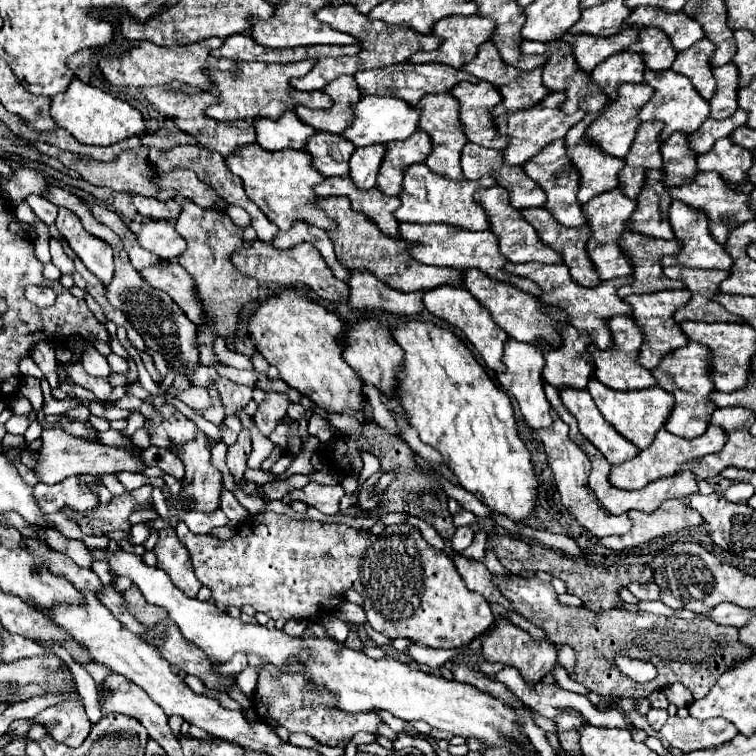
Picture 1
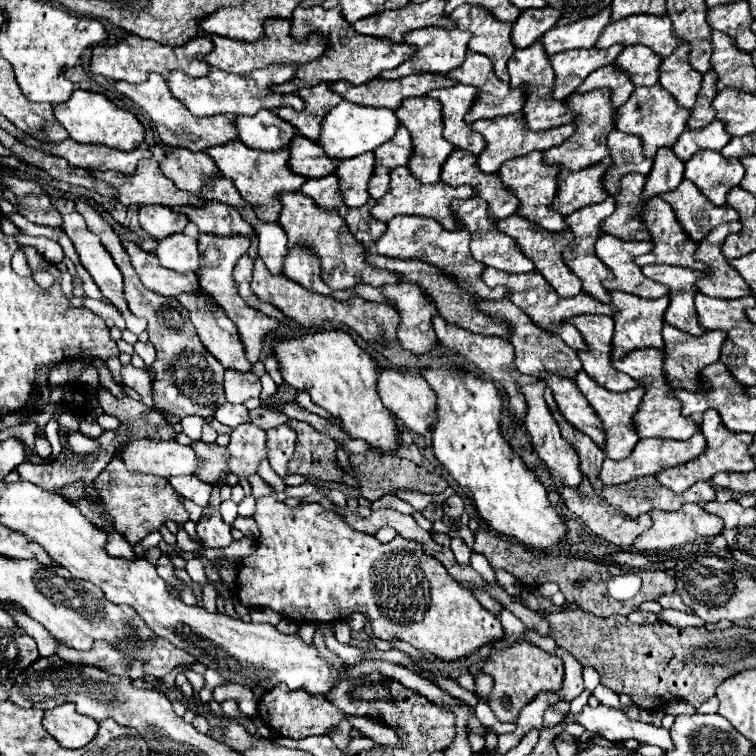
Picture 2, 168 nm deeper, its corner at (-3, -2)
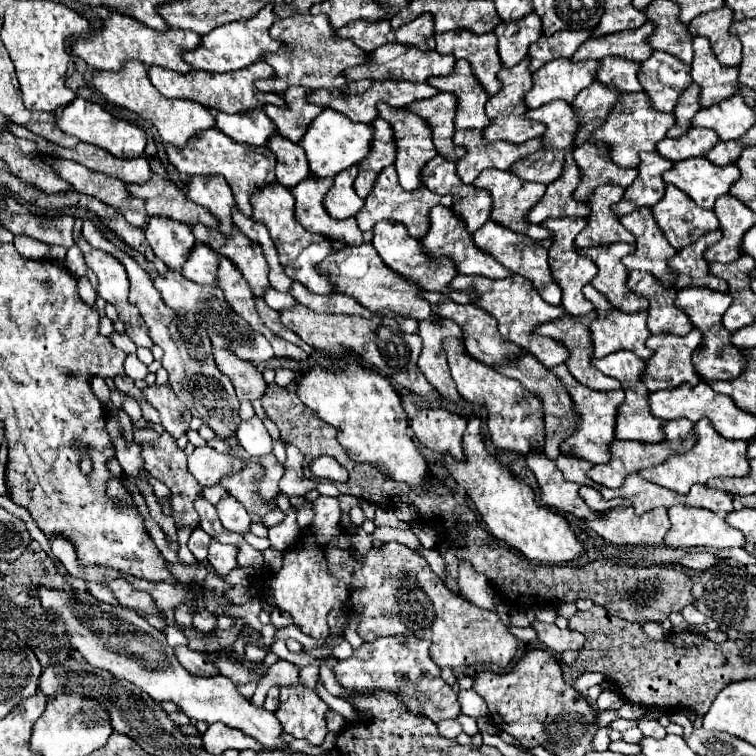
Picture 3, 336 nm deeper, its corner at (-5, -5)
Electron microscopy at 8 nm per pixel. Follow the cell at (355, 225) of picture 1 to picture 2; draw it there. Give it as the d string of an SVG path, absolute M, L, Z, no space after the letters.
M284 193L282 195L282 215L280 225L288 235L288 247L294 243L304 243L312 251L316 251L322 259L322 279L332 289L352 289L356 283L366 283L372 287L384 287L390 283L400 283L396 275L388 275L388 271L376 271L368 267L368 259L364 259L366 249L360 241L348 231L344 219L336 213L336 209L322 209L306 197L304 193Z

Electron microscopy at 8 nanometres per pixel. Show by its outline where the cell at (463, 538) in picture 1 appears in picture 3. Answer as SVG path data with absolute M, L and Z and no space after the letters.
M462 564L460 566L460 574L458 574L458 586L460 586L460 594L464 600L468 600L470 604L484 608L484 610L494 610L494 588L490 586L490 582L486 582L486 576L476 574L470 564Z

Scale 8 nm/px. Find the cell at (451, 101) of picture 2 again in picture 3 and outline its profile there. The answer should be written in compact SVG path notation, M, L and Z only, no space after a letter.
M438 92L432 98L412 102L410 106L406 106L406 110L414 112L422 120L426 120L426 124L432 130L434 148L438 150L438 154L442 158L446 158L448 162L456 162L458 158L462 158L466 154L464 148L452 144L452 134L454 134L454 122L452 120L454 120L454 110L456 110L454 94Z

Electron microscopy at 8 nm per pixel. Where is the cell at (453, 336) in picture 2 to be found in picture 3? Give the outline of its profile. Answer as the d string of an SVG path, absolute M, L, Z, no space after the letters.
M448 338L444 342L444 350L448 354L448 366L452 372L452 378L458 386L458 392L472 404L478 404L488 414L488 434L496 448L512 450L522 456L530 454L532 450L544 448L544 422L542 422L542 404L540 400L530 394L518 380L506 378L498 372L494 372L490 366L484 366L482 362L470 358L464 350L462 342L456 342L454 338Z

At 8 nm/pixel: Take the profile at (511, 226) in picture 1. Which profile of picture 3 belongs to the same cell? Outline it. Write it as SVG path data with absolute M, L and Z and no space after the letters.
M434 206L434 210L430 210L430 230L426 232L426 236L422 238L420 244L434 258L440 258L440 256L450 258L454 262L454 268L458 274L466 274L466 276L480 274L480 276L488 276L488 278L506 278L512 274L502 264L498 264L490 254L484 254L482 250L478 250L474 246L472 234L466 230L466 224L460 218L456 218L446 206Z

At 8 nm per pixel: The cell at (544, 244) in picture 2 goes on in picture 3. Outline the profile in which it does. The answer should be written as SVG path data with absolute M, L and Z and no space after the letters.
M492 220L486 222L484 226L480 226L480 230L476 230L472 234L472 240L474 240L476 248L480 248L486 254L492 254L504 268L508 268L510 272L520 274L522 278L530 280L534 284L534 288L538 290L538 294L542 294L542 300L546 300L552 306L560 304L562 290L554 282L554 278L550 274L550 268L548 268L548 262L546 262L548 260L546 252L550 248L548 240L530 240L530 238L526 238L522 234L514 234L512 230L508 230L508 228L500 226L500 224L494 224Z

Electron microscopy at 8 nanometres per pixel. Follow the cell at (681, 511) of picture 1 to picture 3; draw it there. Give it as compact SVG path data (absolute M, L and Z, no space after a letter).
M672 506L668 510L672 528L664 540L668 546L698 546L705 549L728 550L744 548L746 538L740 530L726 524L722 516L704 508Z

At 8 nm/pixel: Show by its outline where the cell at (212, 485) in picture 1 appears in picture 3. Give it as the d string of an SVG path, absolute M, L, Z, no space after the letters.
M212 540L210 544L210 550L208 550L208 562L212 564L212 568L224 578L230 570L238 568L238 562L236 562L236 554L238 554L238 548L236 546L224 546L220 544L218 540Z

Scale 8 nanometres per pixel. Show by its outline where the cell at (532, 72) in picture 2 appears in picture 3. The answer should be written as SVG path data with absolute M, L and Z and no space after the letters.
M524 58L514 68L502 68L498 72L498 80L502 82L502 90L486 102L486 114L490 118L490 126L482 132L482 138L486 138L486 142L506 140L506 142L514 142L514 144L522 144L530 138L540 138L540 134L544 132L544 124L528 122L524 118L524 112L526 112L524 94L532 88L532 74L528 70L528 58Z

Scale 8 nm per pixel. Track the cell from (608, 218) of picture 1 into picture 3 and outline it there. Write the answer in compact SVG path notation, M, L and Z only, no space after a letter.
M550 218L550 220L542 222L542 226L552 232L552 238L550 238L552 244L550 244L550 250L548 250L548 256L550 256L548 264L550 264L550 272L552 272L554 282L562 288L562 302L560 304L572 316L582 316L582 314L592 312L594 306L588 300L584 300L582 286L588 284L596 276L598 268L596 268L594 262L590 262L590 258L576 254L576 248L572 244L576 234L586 226L586 220L584 218Z

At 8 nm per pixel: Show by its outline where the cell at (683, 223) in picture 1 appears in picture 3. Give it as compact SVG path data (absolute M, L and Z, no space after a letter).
M638 208L620 218L620 224L634 234L634 254L622 258L622 264L628 270L640 270L652 274L656 280L670 288L674 284L674 276L668 272L666 262L676 254L676 250L666 242L662 230L658 228L650 208Z

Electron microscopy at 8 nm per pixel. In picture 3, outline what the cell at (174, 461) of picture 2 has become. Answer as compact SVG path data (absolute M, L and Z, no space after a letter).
M208 446L196 448L188 456L188 470L202 486L216 486L222 478L236 474L244 466L246 464L240 458L232 454L220 454Z

